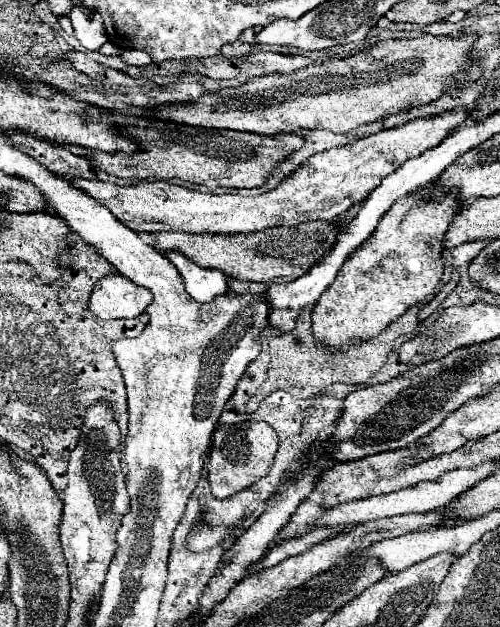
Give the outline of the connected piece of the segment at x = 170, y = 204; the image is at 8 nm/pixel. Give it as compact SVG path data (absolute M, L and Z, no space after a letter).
M466 109L442 111L440 115L420 117L408 121L402 127L384 129L380 133L362 137L346 147L316 153L314 157L310 157L310 161L306 161L306 165L296 169L294 177L282 181L274 191L254 197L208 195L166 181L142 181L130 187L120 187L110 181L68 175L64 175L64 179L68 179L72 187L96 199L100 205L112 211L120 223L136 233L156 233L170 229L186 233L252 233L264 231L266 227L298 225L304 221L336 219L344 215L350 207L366 201L370 191L374 191L386 175L394 173L398 165L422 155L434 145L440 145L442 139L458 129L468 117L470 111Z

